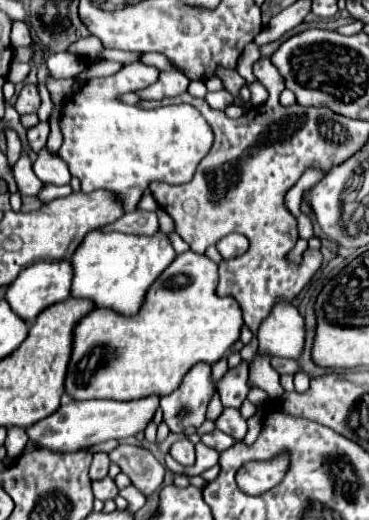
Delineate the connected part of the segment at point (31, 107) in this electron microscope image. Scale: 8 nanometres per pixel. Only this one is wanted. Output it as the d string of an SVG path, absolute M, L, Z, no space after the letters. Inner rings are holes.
M24 83L18 101L16 101L16 111L20 115L24 113L36 113L40 107L40 95L38 95L38 85L36 83Z

